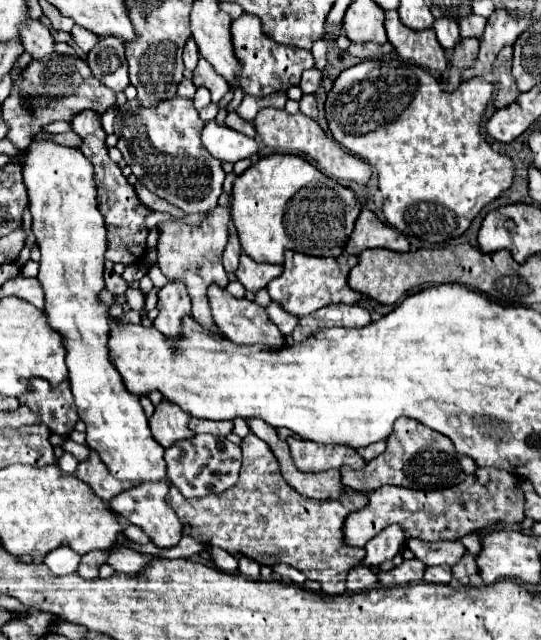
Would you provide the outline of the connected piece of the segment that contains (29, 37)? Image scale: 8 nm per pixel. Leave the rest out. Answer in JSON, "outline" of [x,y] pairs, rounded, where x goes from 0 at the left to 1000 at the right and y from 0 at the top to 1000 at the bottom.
{"outline":[[[74,33],[41,36],[33,48],[41,58],[41,70],[52,83],[59,83],[59,92],[78,92],[100,80],[96,52]]]}

